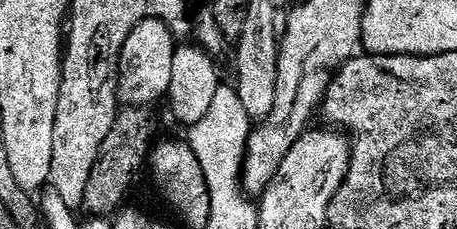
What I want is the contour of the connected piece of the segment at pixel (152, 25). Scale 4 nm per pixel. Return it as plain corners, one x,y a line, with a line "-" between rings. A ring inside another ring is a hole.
148,17
126,39
120,56
120,91
118,101
121,106
133,109
152,107
155,101
163,102
174,75
174,55
178,42
168,30
169,22
158,17

